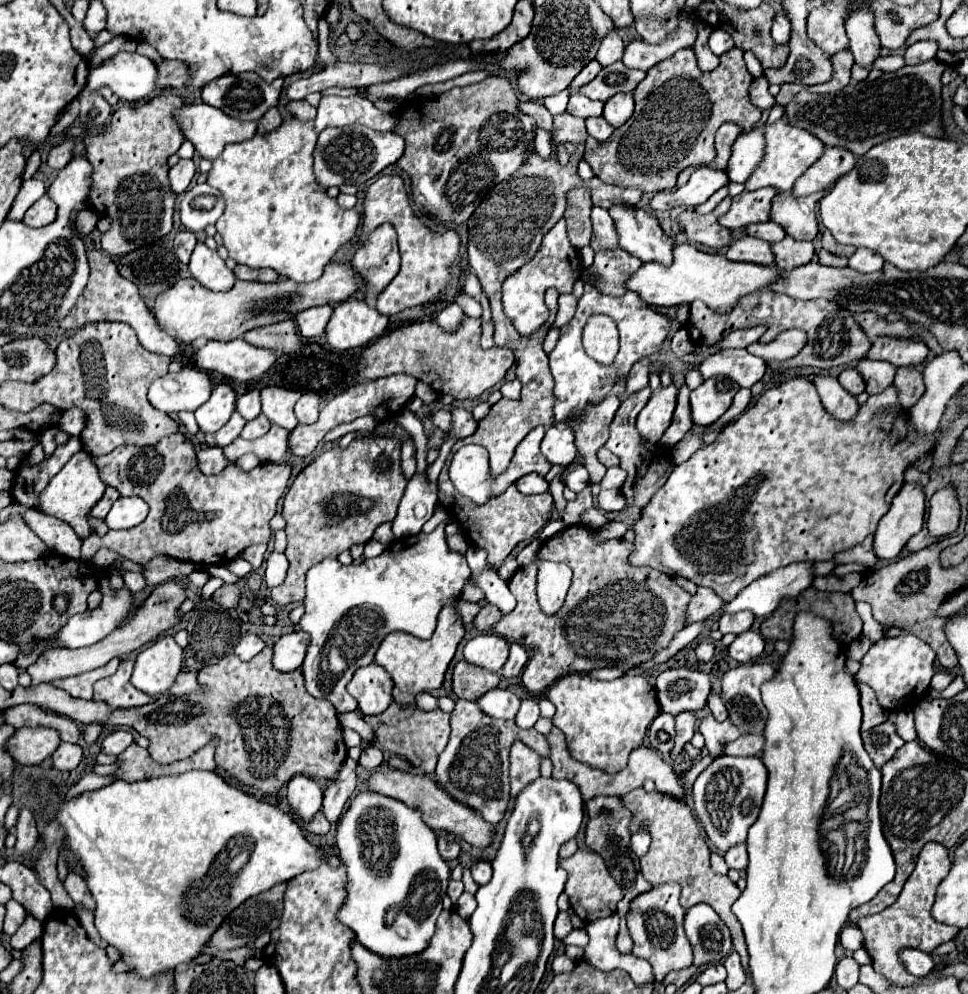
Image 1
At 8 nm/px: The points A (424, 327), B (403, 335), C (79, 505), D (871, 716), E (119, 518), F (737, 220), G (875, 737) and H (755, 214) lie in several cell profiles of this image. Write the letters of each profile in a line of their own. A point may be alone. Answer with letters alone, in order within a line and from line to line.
A B
C
D
E
F H
G

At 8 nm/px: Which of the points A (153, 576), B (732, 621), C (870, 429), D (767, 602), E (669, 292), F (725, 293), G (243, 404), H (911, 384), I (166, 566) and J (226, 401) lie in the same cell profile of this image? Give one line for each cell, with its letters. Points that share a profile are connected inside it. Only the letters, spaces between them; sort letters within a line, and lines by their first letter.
A I
B
C
D
E F
G
H
J

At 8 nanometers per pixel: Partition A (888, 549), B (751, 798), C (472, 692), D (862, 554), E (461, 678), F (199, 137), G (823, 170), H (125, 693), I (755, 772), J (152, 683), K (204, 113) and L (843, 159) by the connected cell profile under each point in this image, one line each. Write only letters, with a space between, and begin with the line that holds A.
A
B I
C E
D
F K
G L
H
J

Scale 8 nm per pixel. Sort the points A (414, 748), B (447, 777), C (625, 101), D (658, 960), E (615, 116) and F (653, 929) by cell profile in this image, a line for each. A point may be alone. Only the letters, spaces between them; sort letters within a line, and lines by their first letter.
A
B
C E
D F

